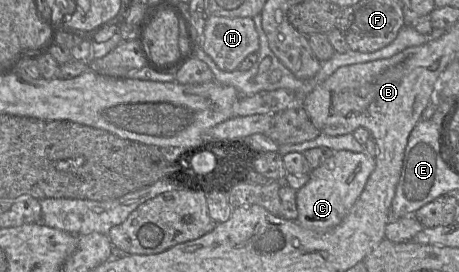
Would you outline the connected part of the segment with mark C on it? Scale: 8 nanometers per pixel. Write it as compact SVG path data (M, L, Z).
M337 150L309 173L308 182L296 191L297 222L306 229L325 232L339 225L360 197L375 169L375 159L368 152Z

